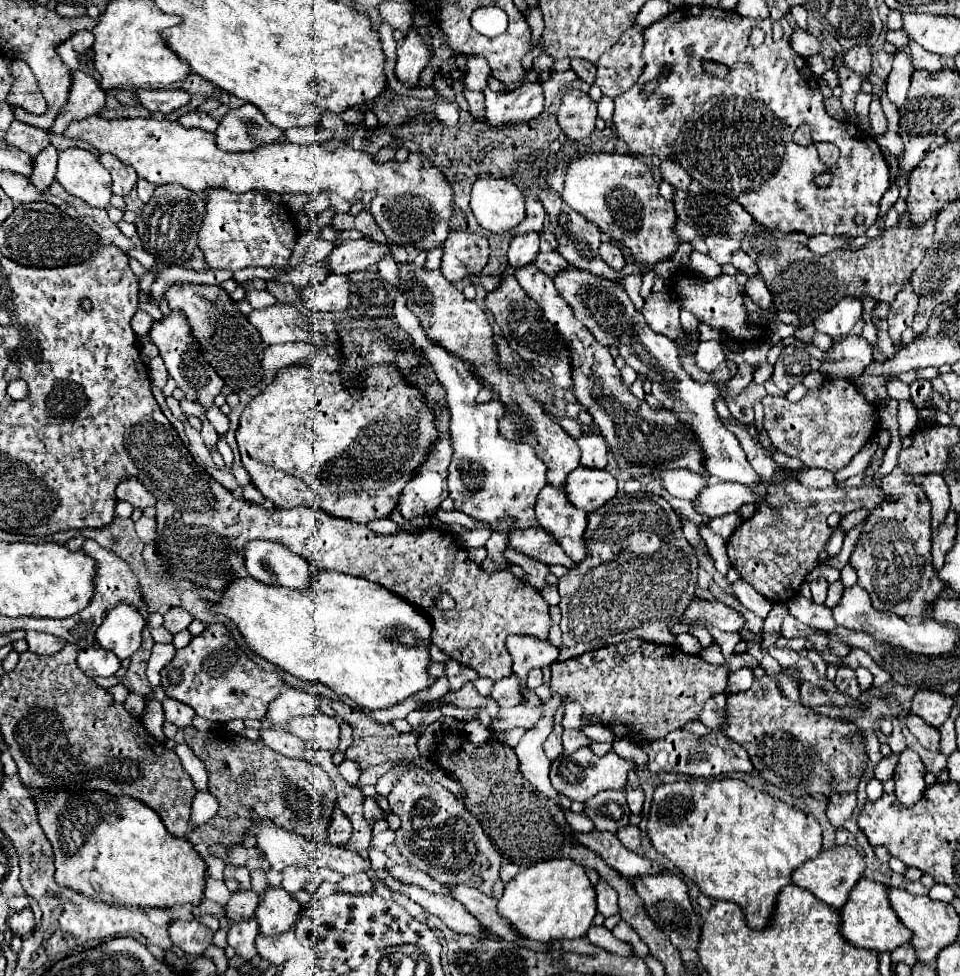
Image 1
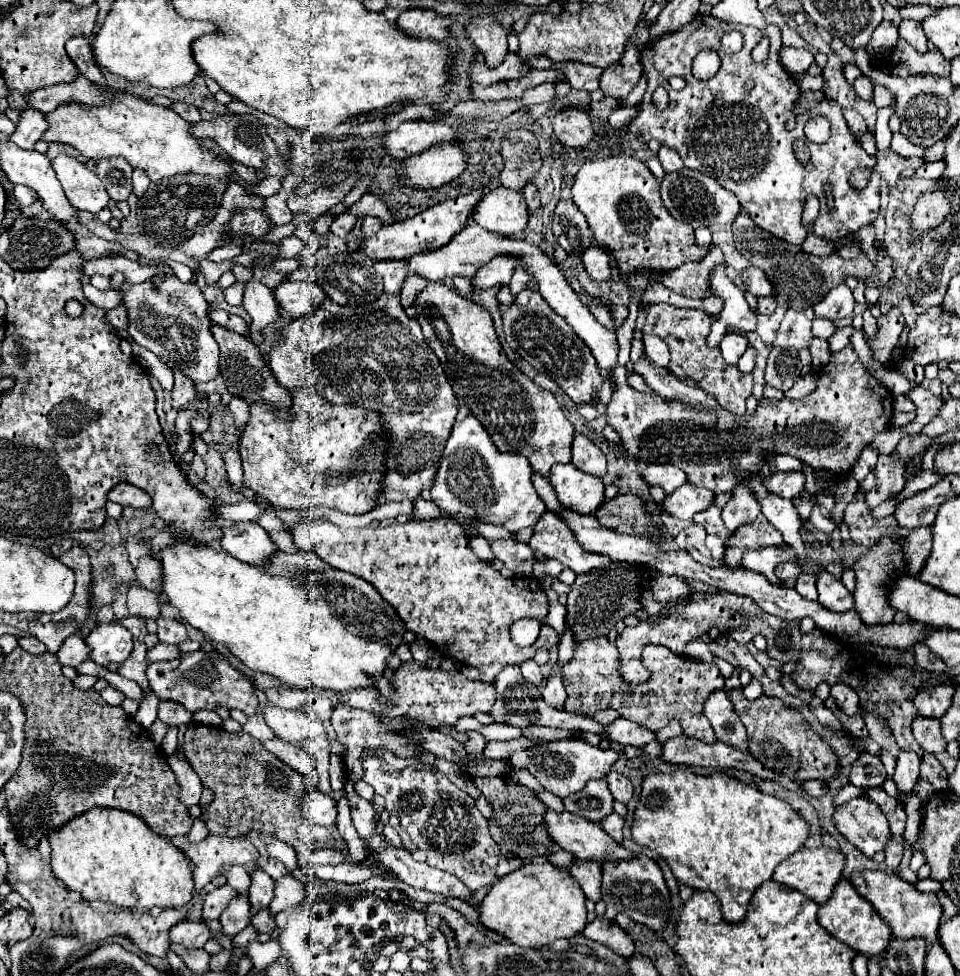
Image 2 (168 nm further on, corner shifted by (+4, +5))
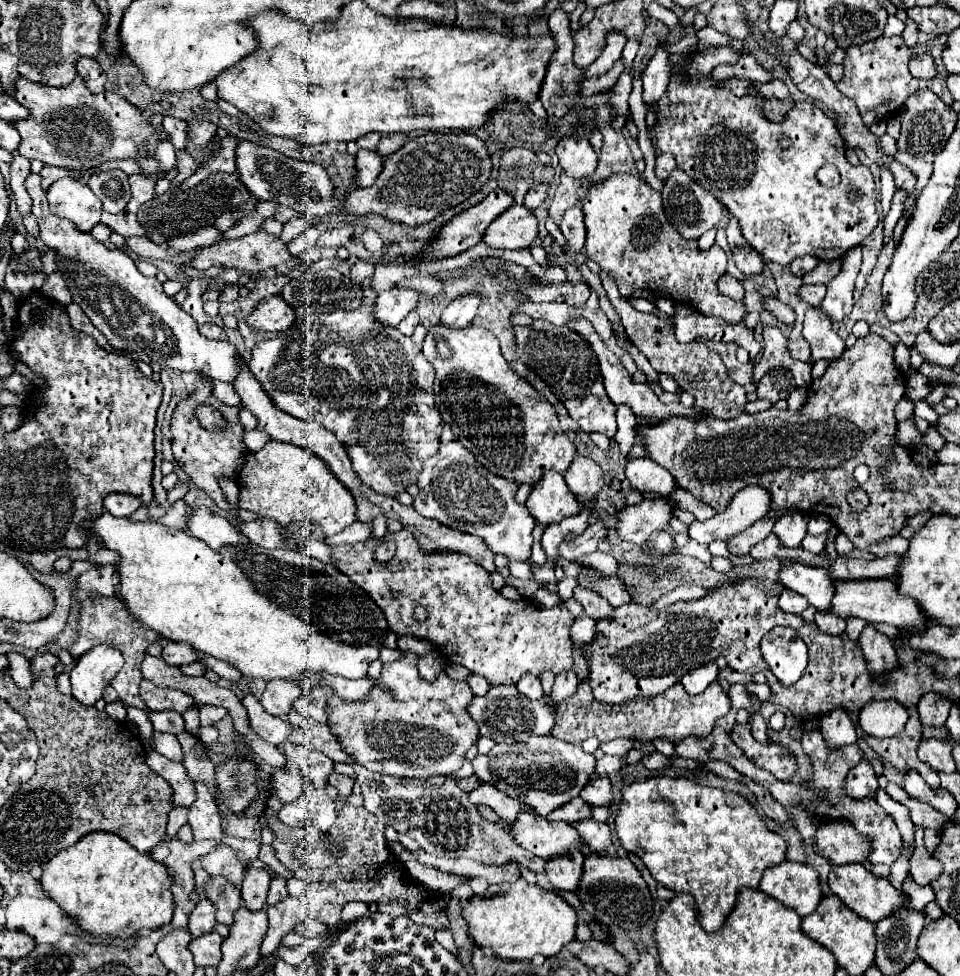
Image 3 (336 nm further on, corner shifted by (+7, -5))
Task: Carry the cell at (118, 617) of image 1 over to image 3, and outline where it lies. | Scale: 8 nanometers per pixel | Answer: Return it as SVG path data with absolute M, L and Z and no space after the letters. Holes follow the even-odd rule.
M105 644L95 646L83 654L69 672L73 698L83 706L95 706L95 702L103 696L103 688L109 686L121 666L123 656L117 648Z

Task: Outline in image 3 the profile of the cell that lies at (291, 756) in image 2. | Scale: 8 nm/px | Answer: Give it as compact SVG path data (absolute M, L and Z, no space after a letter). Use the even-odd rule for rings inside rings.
M291 766L289 770L277 770L273 774L275 796L283 804L289 804L289 802L297 800L303 792L303 784L305 784L305 776L301 774L301 770L297 766Z

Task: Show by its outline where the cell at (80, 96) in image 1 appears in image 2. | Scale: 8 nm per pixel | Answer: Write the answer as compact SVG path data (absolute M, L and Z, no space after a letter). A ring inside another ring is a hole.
M28 108L20 114L20 122L10 136L14 144L20 148L34 148L34 144L42 138L44 130L48 130L48 120L44 112L36 112L34 108Z

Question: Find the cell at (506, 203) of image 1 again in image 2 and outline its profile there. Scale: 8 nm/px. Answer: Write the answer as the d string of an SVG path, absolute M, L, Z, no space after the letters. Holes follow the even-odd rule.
M496 186L476 204L472 218L490 232L510 236L522 232L522 228L528 224L528 208L522 192Z

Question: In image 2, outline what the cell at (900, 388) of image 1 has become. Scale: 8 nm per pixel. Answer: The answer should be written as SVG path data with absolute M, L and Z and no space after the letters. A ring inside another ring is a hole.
M924 386L910 388L910 390L908 390L908 398L916 404L918 414L916 414L914 422L910 424L910 430L906 430L906 432L908 432L908 434L918 434L918 432L938 414L938 410L940 410L940 406L942 406L942 400L936 398L936 396L932 396L930 390L926 390Z

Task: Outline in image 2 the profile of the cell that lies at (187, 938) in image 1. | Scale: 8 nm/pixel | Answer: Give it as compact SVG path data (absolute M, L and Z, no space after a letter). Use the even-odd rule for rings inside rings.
M184 920L184 922L178 922L176 926L172 926L172 930L170 930L170 942L182 944L186 948L202 948L210 936L212 936L212 932L204 922Z

